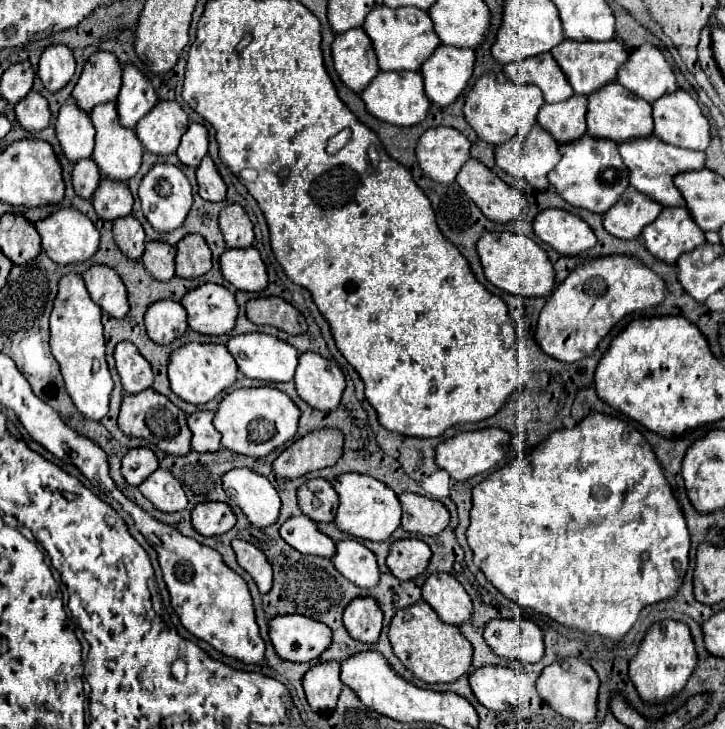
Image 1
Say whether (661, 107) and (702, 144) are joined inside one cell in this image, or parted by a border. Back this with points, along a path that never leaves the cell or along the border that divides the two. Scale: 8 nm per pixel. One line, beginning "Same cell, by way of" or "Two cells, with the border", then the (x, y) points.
Same cell, by way of (703, 139)

